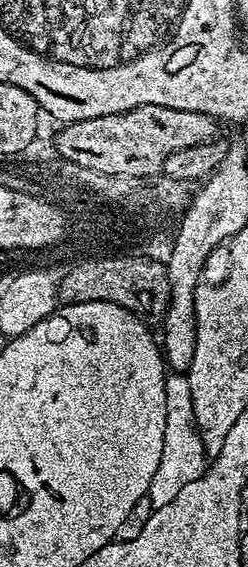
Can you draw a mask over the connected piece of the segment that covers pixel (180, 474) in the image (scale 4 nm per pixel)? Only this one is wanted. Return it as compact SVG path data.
M168 373L164 390L167 397L167 425L164 427L163 455L151 480L147 497L152 509L162 508L168 502L173 502L184 486L204 475L207 467L207 453L202 444L201 433L194 422L194 403L191 400L188 377L182 373Z

